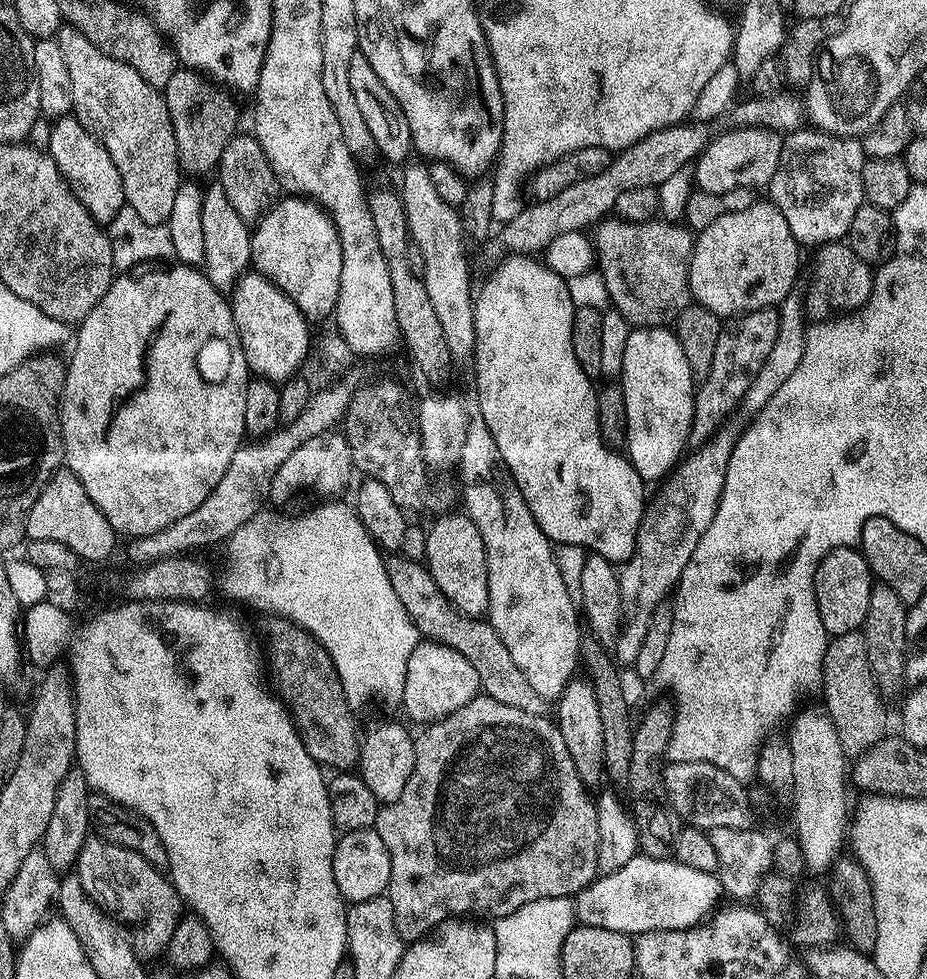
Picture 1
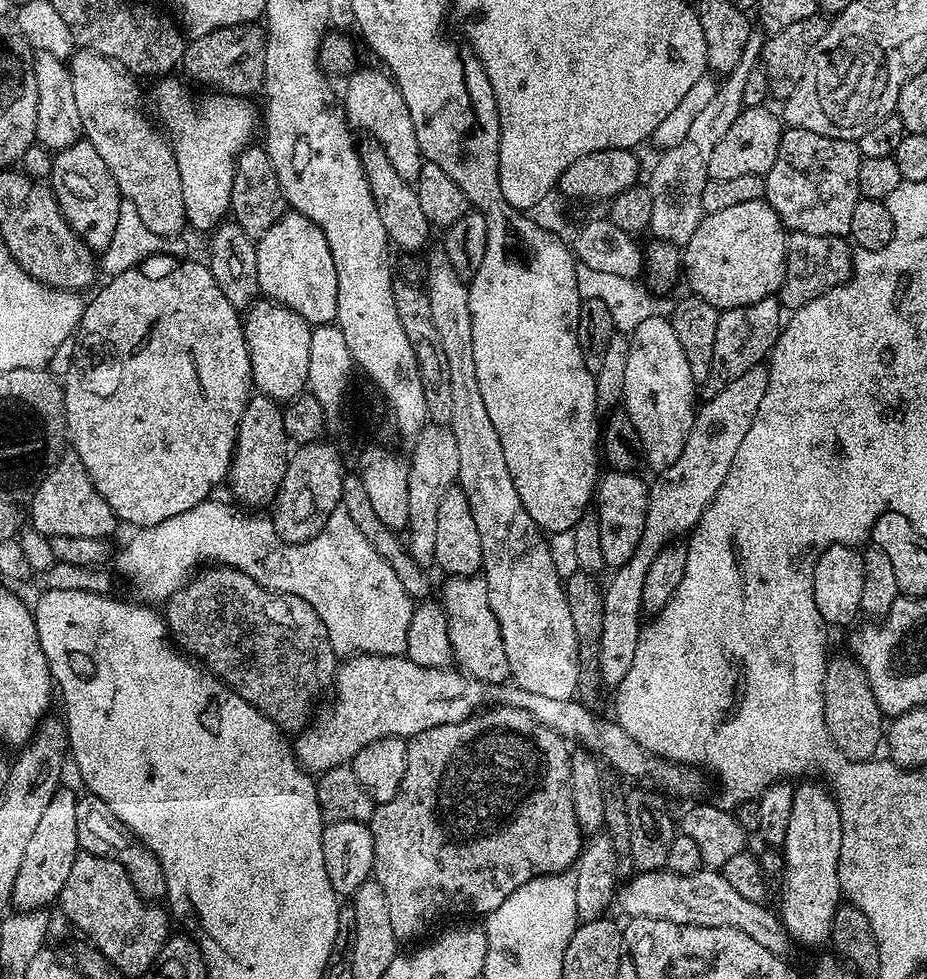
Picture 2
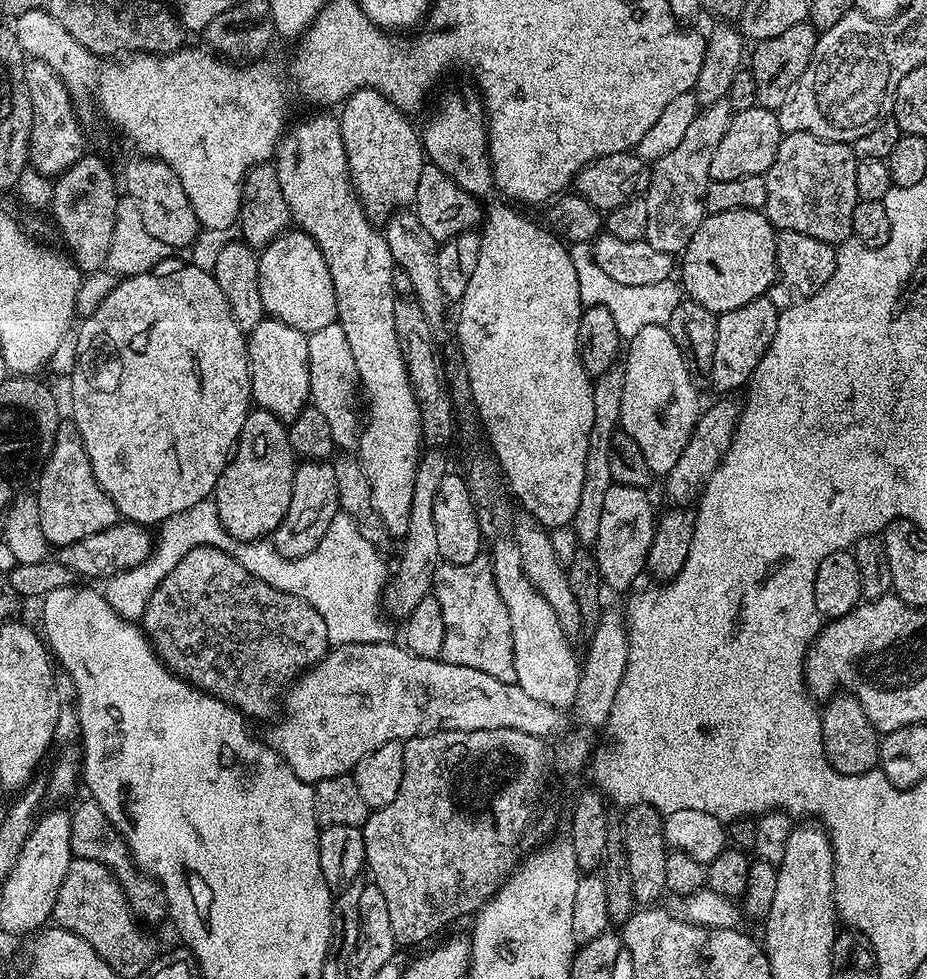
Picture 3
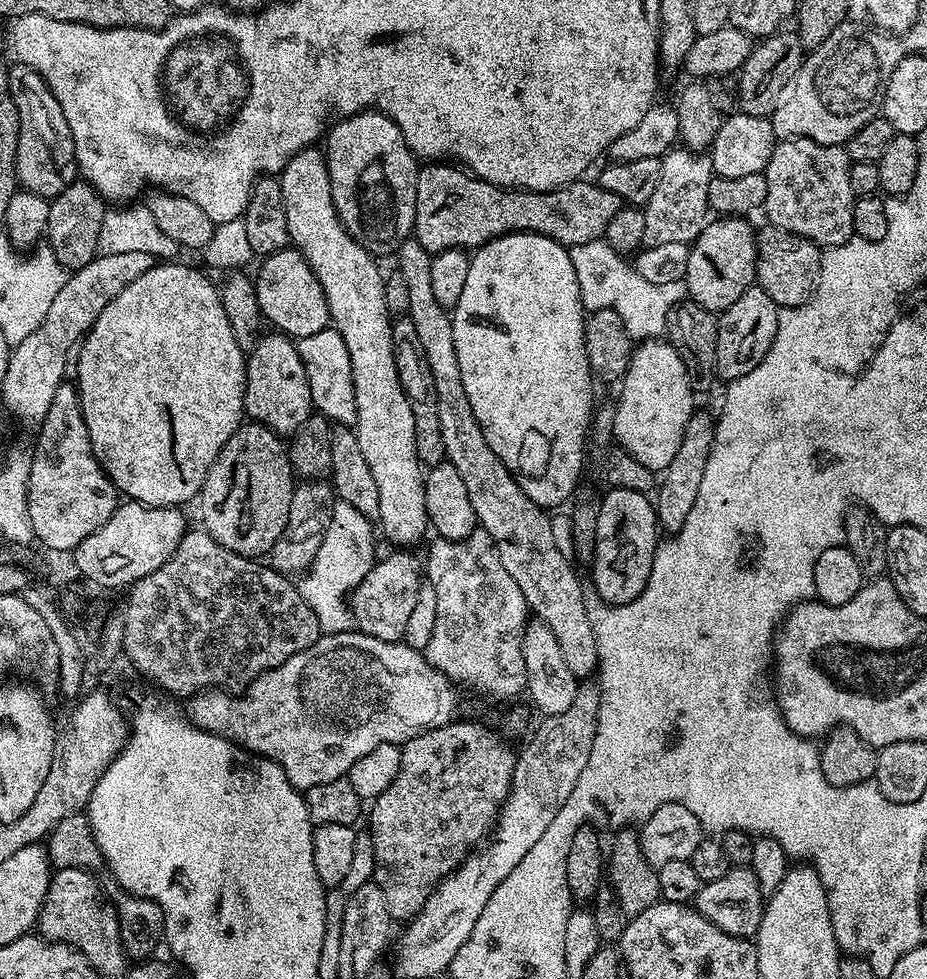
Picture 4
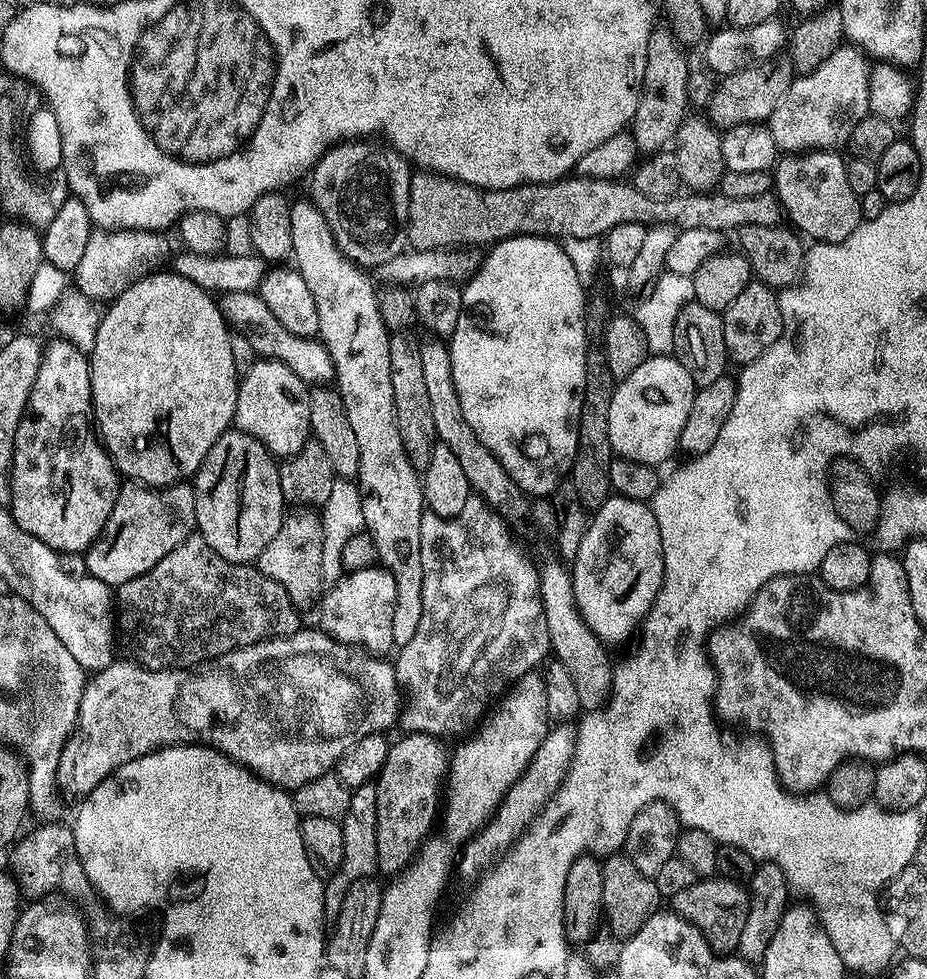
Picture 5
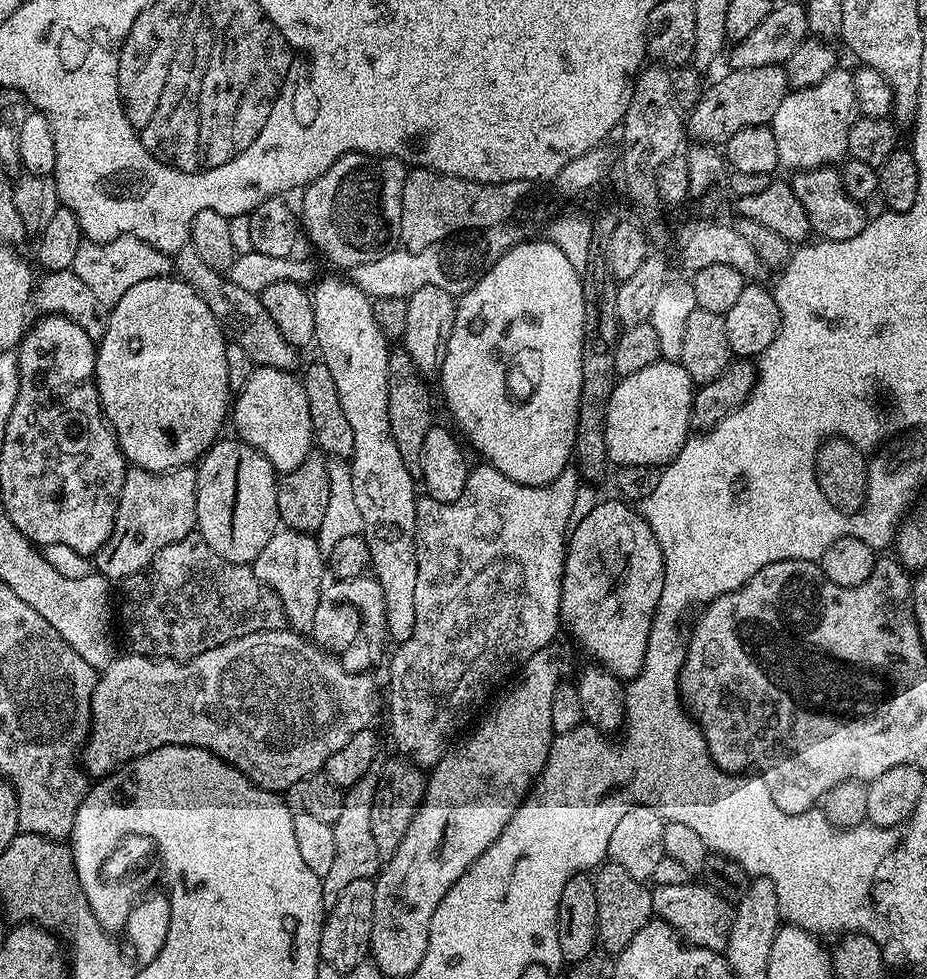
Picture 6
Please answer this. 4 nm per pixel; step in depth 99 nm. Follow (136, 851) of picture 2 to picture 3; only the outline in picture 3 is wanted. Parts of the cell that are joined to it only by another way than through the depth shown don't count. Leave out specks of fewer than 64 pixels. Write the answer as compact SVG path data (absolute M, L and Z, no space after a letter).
M85 798L72 812L72 854L77 860L90 858L90 862L102 862L102 866L111 870L116 881L124 887L128 907L131 908L133 916L145 925L160 924L169 919L166 890L153 876L138 867L128 843L121 838L120 831L108 823L102 806L98 806L94 799Z

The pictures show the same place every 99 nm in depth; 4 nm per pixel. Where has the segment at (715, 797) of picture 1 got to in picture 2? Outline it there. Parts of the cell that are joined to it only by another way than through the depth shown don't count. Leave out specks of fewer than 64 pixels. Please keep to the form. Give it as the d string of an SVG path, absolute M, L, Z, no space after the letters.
M357 654L347 657L336 669L336 697L333 698L332 705L325 712L317 711L308 727L295 737L294 751L300 767L309 774L319 774L331 768L351 765L358 750L362 750L362 746L370 746L370 742L378 742L378 738L411 738L434 726L457 724L469 720L485 706L496 701L530 714L530 718L546 726L546 730L554 730L554 734L558 734L563 740L578 740L583 749L591 752L607 767L609 764L614 771L621 772L632 780L649 780L652 783L649 785L661 793L700 796L708 788L704 781L705 773L699 767L675 764L672 760L664 760L653 752L647 752L645 748L638 746L638 742L634 742L634 738L630 738L630 734L626 734L626 730L622 730L615 719L603 720L602 717L595 716L588 709L591 707L579 699L546 698L515 686L485 684L483 680L475 679L463 671L452 671L451 667L423 668L404 654Z

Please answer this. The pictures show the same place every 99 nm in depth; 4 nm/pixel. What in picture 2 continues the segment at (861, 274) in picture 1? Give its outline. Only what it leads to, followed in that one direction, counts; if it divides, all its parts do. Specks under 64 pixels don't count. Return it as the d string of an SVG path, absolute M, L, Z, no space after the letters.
M792 232L786 250L786 274L778 293L785 309L806 306L814 298L826 294L834 286L847 282L852 270L853 245L843 236L819 236Z

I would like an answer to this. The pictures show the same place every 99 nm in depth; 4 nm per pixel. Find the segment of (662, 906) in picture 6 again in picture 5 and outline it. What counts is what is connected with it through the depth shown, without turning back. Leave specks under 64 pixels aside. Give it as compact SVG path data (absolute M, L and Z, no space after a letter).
M717 874L711 878L697 878L694 886L670 897L671 911L686 918L706 938L706 942L717 954L732 954L742 942L742 930L746 926L746 914L750 914L748 890L743 883L725 880Z

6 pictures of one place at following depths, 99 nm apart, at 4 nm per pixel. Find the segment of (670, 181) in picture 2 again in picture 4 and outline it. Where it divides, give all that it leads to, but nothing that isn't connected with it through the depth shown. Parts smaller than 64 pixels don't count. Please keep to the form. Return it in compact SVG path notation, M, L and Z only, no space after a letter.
M683 146L673 147L661 159L658 186L654 194L650 194L650 202L643 205L646 218L645 245L662 246L662 242L691 245L710 219L708 187L713 175L711 155L697 154Z

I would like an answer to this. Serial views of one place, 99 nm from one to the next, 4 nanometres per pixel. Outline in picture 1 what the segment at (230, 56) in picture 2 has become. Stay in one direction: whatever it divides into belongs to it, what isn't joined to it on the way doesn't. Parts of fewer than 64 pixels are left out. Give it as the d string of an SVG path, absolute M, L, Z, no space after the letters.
M177 67L174 74L170 74L170 82L162 89L162 95L166 102L166 110L170 114L170 122L174 130L176 139L176 149L180 155L180 167L185 173L188 172L208 172L217 167L220 163L222 150L232 141L232 137L237 135L236 123L240 120L240 108L219 88L207 75L201 74L195 67Z

